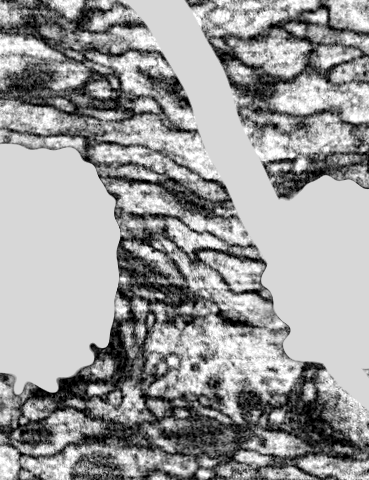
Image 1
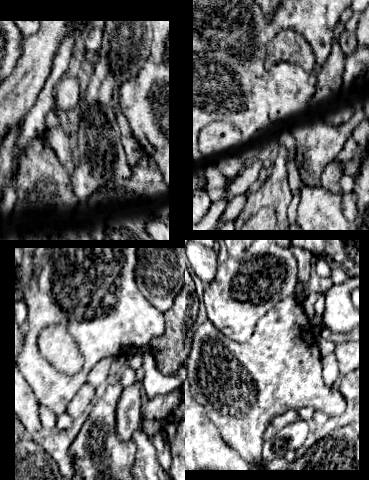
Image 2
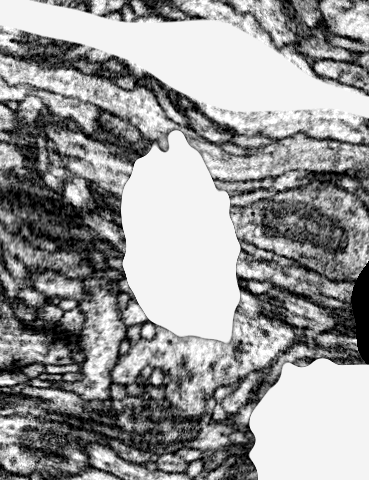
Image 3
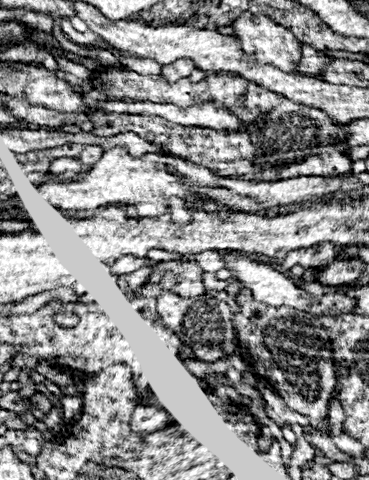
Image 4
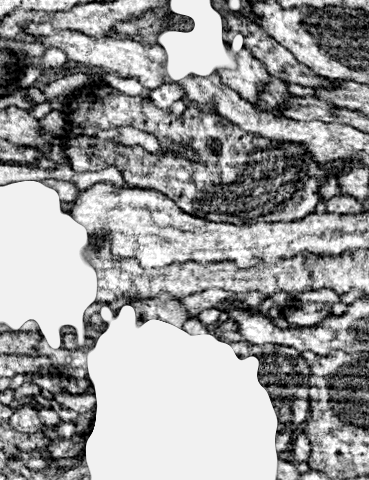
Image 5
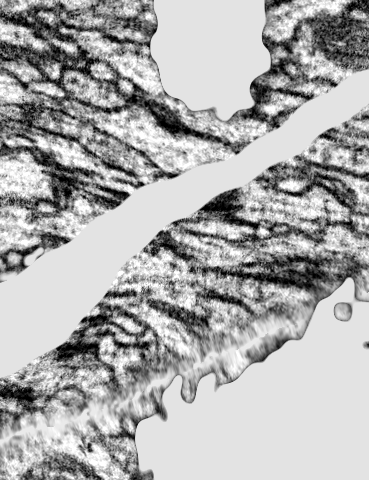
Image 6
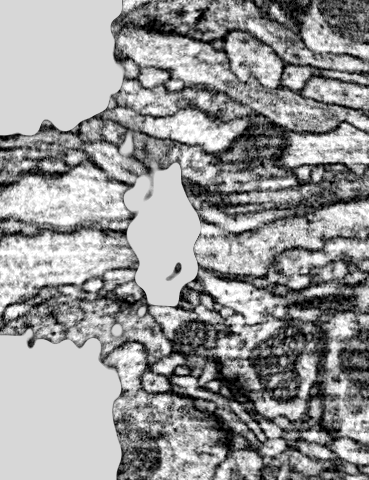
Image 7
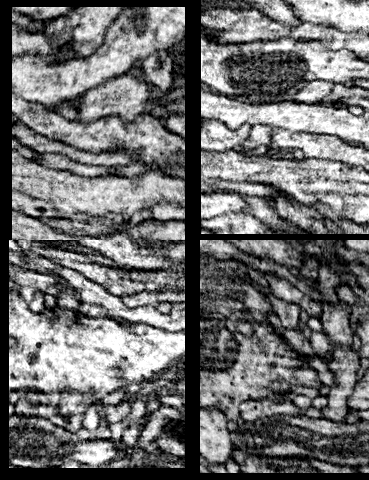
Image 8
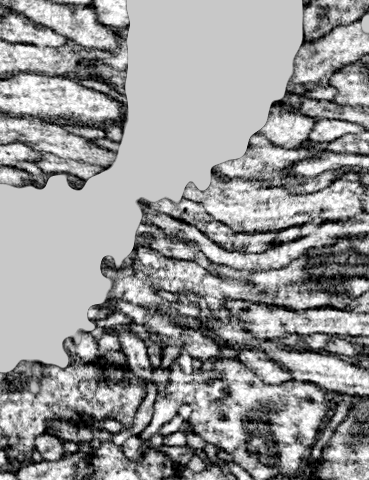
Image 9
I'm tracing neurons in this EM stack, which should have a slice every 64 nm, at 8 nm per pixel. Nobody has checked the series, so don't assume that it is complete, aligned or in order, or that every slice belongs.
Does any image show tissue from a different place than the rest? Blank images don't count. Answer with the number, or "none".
2

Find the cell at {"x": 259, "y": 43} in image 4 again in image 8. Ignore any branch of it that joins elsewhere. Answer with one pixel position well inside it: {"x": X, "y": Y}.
{"x": 128, "y": 95}

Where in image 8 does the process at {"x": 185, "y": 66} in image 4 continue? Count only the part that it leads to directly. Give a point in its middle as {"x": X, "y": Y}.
{"x": 317, "y": 90}

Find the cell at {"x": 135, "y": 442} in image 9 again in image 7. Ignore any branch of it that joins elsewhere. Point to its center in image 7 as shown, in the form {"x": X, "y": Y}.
{"x": 155, "y": 384}

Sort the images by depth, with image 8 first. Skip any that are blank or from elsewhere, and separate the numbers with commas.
8, 3, 1, 9, 6, 7, 4, 5

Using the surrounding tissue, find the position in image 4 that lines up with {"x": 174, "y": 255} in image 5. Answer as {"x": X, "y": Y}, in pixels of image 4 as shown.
{"x": 202, "y": 215}

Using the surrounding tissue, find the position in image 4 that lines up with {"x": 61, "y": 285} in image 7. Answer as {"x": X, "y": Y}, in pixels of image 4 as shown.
{"x": 55, "y": 282}

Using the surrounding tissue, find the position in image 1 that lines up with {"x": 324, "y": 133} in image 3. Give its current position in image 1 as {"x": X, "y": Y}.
{"x": 349, "y": 115}

